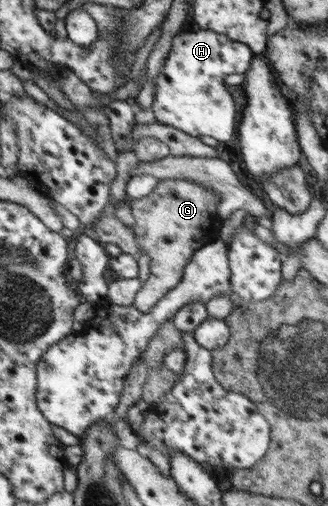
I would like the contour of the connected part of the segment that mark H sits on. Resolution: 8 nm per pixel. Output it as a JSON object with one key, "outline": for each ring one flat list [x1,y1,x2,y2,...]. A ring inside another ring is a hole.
{"outline":[[186,28,176,34,171,41,170,53,164,60,164,65,154,79,154,101,151,109,159,123,171,125,194,137,207,135,220,141,229,142,236,127,236,105,232,95,226,90,225,75,244,74,250,69,255,53,243,43,225,39,216,31]]}

